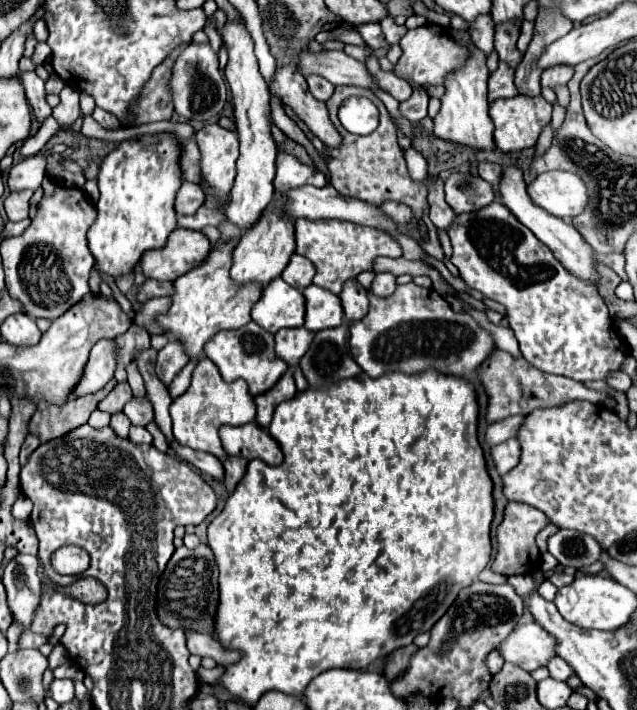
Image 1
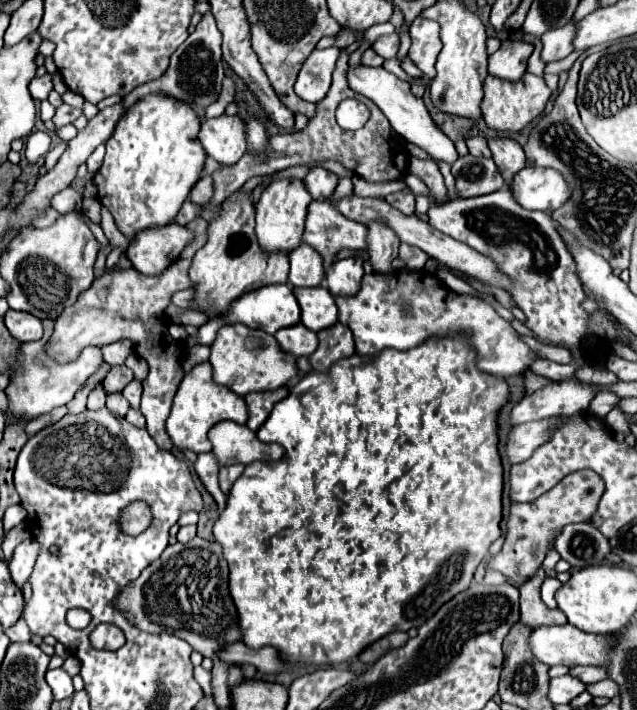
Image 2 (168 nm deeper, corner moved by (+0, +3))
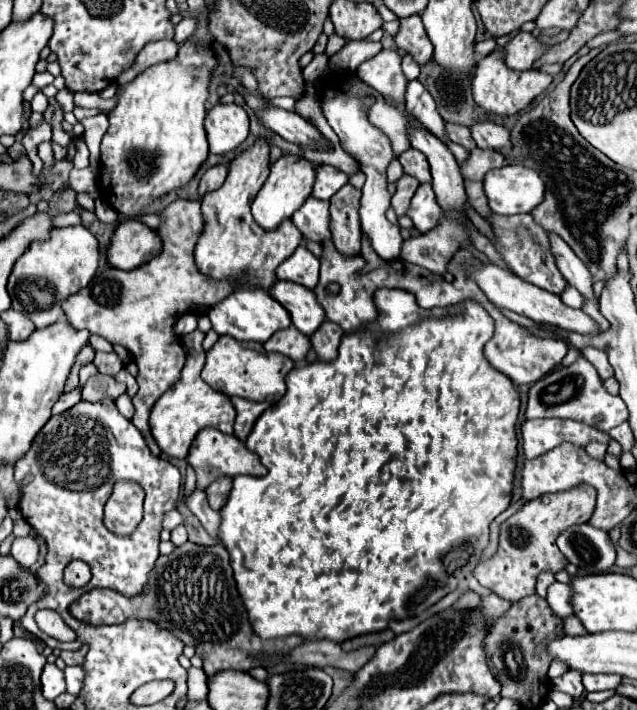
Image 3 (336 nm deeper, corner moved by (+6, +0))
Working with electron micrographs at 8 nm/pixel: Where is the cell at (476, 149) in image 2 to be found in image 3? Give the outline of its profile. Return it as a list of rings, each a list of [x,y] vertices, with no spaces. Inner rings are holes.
[[[445,123],[445,133],[449,135],[449,139],[453,143],[463,145],[467,151],[473,151],[475,149],[475,141],[473,141],[471,131],[467,127],[459,127],[459,125],[453,125],[453,123]]]

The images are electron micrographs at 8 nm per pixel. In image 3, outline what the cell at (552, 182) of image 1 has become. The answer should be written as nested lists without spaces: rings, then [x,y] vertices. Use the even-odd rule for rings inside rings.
[[[505,165],[499,171],[491,171],[491,175],[487,173],[483,189],[485,189],[485,195],[489,199],[491,211],[501,213],[501,215],[531,213],[545,199],[545,183],[543,183],[543,179],[539,177],[537,171],[533,171],[529,167],[523,167],[523,165]]]

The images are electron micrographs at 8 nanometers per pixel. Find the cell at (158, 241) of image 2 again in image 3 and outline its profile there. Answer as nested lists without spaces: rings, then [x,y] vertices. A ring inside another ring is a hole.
[[[127,219],[127,221],[119,223],[115,233],[113,233],[113,241],[111,241],[111,247],[109,247],[107,261],[117,269],[127,271],[127,269],[137,269],[143,263],[149,263],[149,259],[157,257],[161,251],[163,251],[163,241],[161,241],[161,237],[155,229],[149,229],[139,219]]]

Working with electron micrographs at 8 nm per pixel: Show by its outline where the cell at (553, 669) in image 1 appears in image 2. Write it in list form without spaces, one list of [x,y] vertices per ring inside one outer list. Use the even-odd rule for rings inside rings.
[[[573,666],[569,674],[575,676],[575,678],[579,678],[585,684],[593,684],[593,682],[609,678],[609,674],[607,674],[605,668],[595,668],[595,666]]]

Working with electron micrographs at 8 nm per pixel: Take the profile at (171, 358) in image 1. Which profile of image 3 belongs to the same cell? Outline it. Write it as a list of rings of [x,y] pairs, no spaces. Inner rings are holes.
[[[243,287],[243,291],[233,291],[221,303],[213,305],[207,311],[207,317],[211,319],[213,331],[219,335],[231,335],[241,341],[261,341],[261,343],[265,343],[275,331],[291,325],[291,315],[283,305],[279,305],[279,301],[275,301],[267,291],[255,291],[249,287]]]

